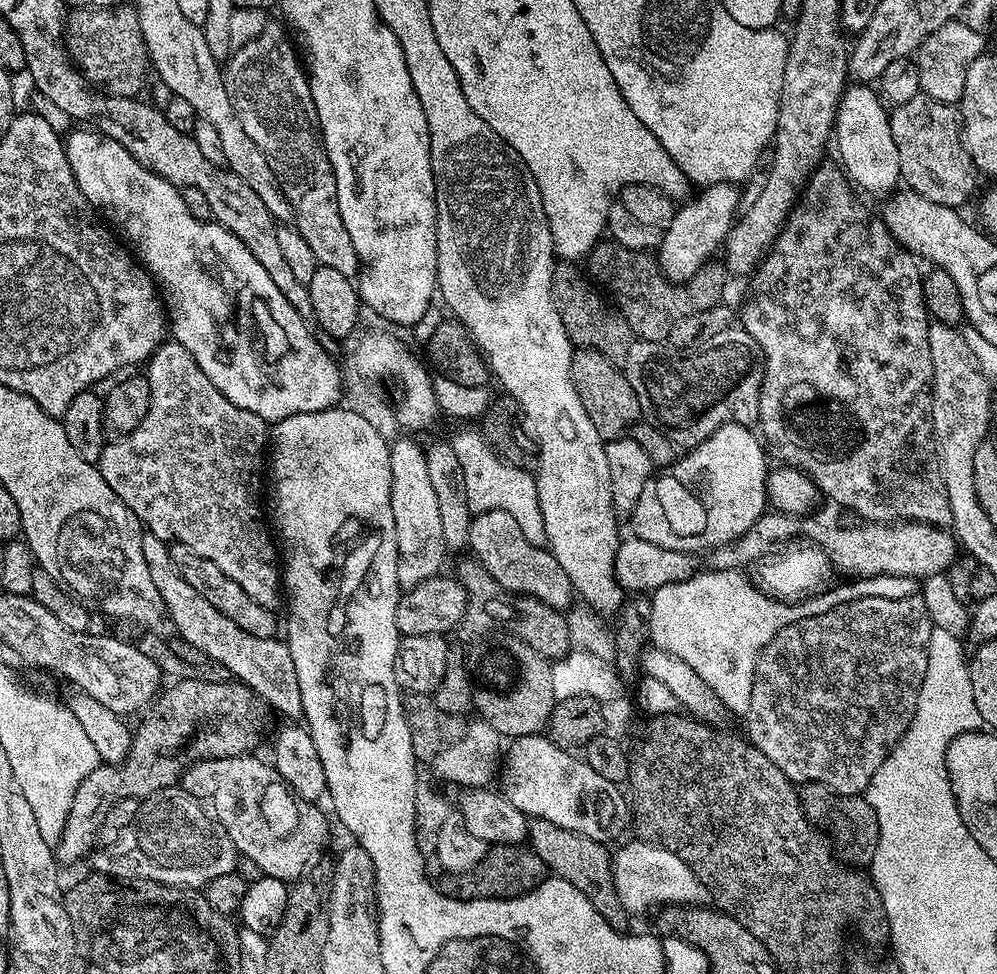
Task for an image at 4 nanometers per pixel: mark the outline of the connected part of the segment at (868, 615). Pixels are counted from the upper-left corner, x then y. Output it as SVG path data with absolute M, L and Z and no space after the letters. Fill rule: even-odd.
M920 594L904 598L882 598L882 597L858 597L845 604L834 606L822 614L807 616L786 625L760 652L760 657L754 670L754 690L750 690L750 710L746 713L748 720L747 739L786 778L790 778L793 784L803 786L806 784L821 784L830 790L834 790L840 796L859 796L870 786L870 778L878 774L878 766L886 762L890 750L906 734L910 722L914 718L914 710L918 706L918 692L922 687L922 680L926 675L927 668L927 646L930 642L933 625L930 614L927 613L926 604Z

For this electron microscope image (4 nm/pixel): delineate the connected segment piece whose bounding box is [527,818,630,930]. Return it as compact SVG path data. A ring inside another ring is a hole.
M539 818L533 819L528 825L527 843L542 858L542 862L548 867L549 873L555 879L570 882L578 894L586 894L590 906L602 914L602 918L612 928L627 929L630 914L622 906L618 894L614 890L614 878L612 877L612 856L592 836L583 836L583 831L572 826L546 822Z

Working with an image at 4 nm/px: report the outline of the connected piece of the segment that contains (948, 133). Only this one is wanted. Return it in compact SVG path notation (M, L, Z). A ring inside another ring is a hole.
M921 94L910 98L910 102L895 105L888 121L898 150L900 178L911 191L922 194L922 198L930 198L930 202L954 209L971 198L978 173L964 144L959 111L953 105Z

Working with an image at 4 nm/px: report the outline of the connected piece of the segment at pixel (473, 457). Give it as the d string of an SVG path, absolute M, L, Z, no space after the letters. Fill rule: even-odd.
M479 431L460 432L456 437L451 437L450 443L454 446L454 454L458 454L458 462L462 462L466 498L473 513L506 510L506 514L518 522L518 530L526 534L530 543L543 545L546 541L546 526L542 526L542 506L538 506L535 475L528 468L519 468L501 460Z

